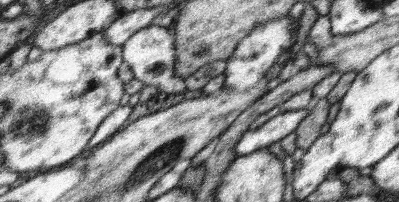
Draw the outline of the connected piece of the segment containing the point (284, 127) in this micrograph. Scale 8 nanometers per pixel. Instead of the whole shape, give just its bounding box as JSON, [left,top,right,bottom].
[233,96,317,155]

